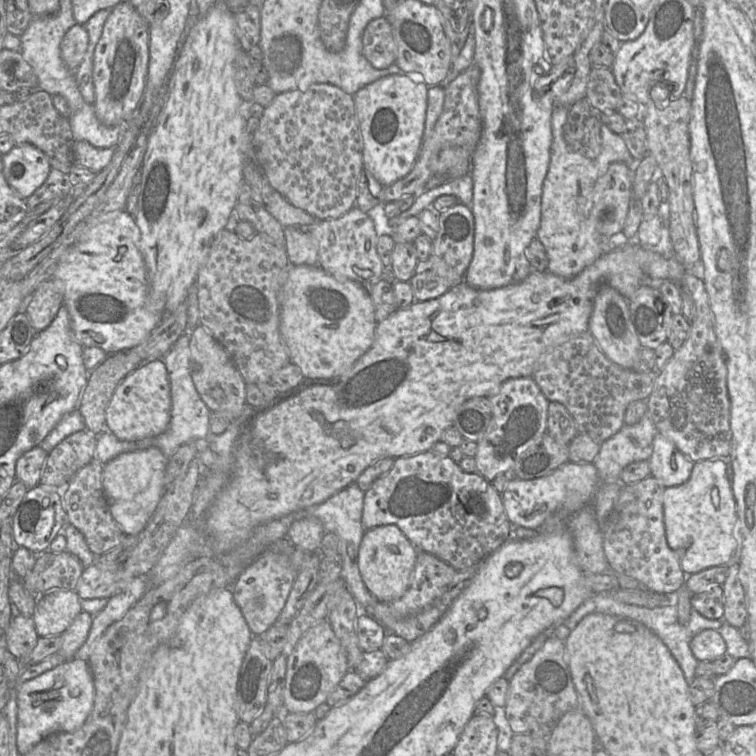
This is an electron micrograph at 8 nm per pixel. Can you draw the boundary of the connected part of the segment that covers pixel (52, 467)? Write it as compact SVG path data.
M86 429L63 439L48 453L38 485L63 489L76 472L95 457L96 439L97 435Z

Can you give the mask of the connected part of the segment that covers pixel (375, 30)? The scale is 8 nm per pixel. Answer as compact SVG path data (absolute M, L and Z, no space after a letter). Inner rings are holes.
M386 16L367 25L362 42L363 54L374 68L385 69L396 62L396 43Z

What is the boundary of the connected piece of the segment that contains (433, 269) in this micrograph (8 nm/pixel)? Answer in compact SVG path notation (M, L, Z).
M430 255L428 259L418 261L414 274L409 280L416 301L427 301L438 298L446 293L450 288L461 283L461 275L454 272L439 257Z

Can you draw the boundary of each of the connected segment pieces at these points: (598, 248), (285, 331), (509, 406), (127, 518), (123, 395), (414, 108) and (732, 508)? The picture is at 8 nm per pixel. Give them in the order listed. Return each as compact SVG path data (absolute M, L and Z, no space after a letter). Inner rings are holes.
M554 106L551 117L552 144L550 149L550 163L547 174L543 182L541 198L541 221L536 237L543 244L548 257L548 271L554 275L564 278L572 278L579 274L587 266L605 252L615 247L618 238L606 238L601 235L591 219L591 209L593 204L593 187L596 180L603 175L609 165L613 162L623 162L630 170L635 170L640 160L634 160L630 155L621 135L612 132L606 125L600 127L601 152L595 159L586 157L583 153L575 151L568 146L564 139L564 124L567 120L568 108L564 106Z
M291 265L288 271L288 278L282 288L280 295L280 332L283 337L283 341L288 349L291 363L295 364L301 371L305 380L335 380L340 377L343 373L348 371L353 364L364 355L373 345L375 339L375 331L377 322L375 319L375 308L372 298L369 294L369 285L363 285L359 282L335 277L319 265Z
M532 376L508 379L492 395L486 397L489 397L491 403L492 419L487 433L477 442L478 447L474 459L477 465L477 473L492 482L500 474L510 474L515 461L547 432L550 401L545 397Z
M156 447L124 452L103 465L102 484L109 510L127 536L139 535L152 518L165 493L169 458Z
M163 360L144 362L116 387L105 412L105 427L118 439L134 441L163 433L171 418L171 389Z
M392 74L364 86L353 95L362 138L364 170L369 171L384 187L408 175L418 158L425 129L428 89L426 83L415 83L406 75Z
M727 459L695 462L691 476L685 483L665 488L663 511L667 543L677 552L681 568L687 576L713 566L727 565L736 557L738 543L734 537L734 527L738 515ZM714 487L718 489L719 507L712 503L711 492Z

